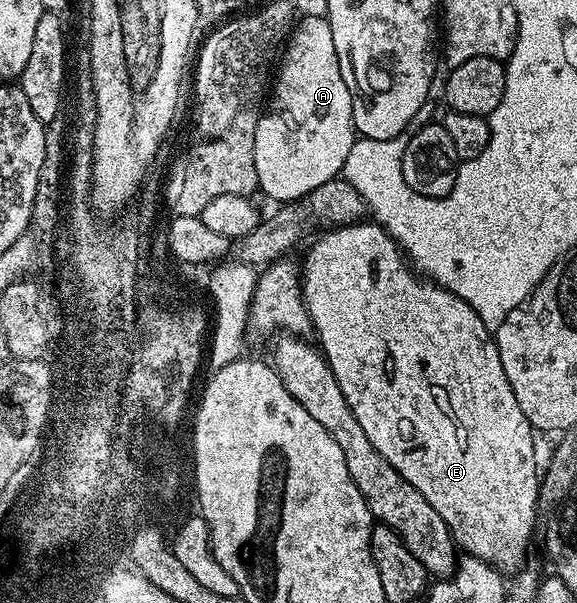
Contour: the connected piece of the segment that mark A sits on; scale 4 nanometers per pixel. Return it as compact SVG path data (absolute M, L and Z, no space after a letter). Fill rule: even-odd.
M297 18L274 75L270 109L261 114L258 129L254 129L254 169L258 169L259 190L276 199L277 204L300 199L343 172L357 138L352 126L350 89L346 89L342 69L338 69L334 33L330 33L327 18Z

